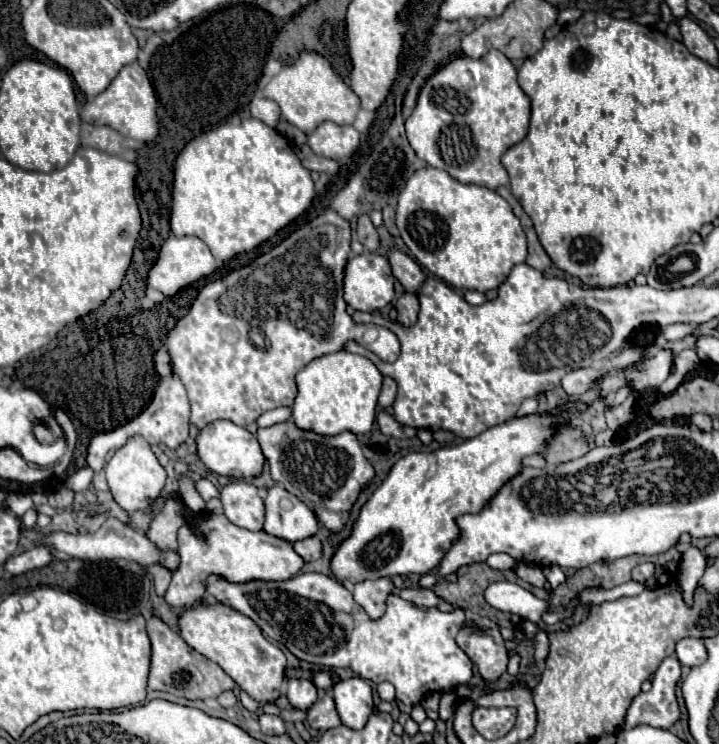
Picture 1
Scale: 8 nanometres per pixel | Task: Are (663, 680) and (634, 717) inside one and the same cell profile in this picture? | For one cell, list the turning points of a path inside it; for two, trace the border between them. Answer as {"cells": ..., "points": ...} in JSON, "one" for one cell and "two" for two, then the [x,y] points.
{"cells":"one","points":[[647,695],[634,711]]}

